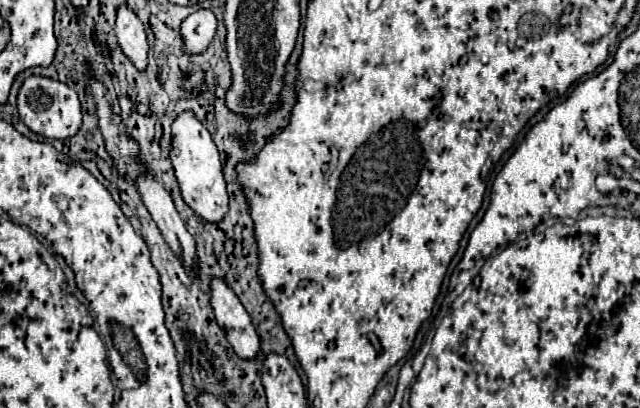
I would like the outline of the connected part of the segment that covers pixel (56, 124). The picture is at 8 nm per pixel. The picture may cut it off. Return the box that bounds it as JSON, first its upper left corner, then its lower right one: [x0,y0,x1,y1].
[17,76,81,138]

